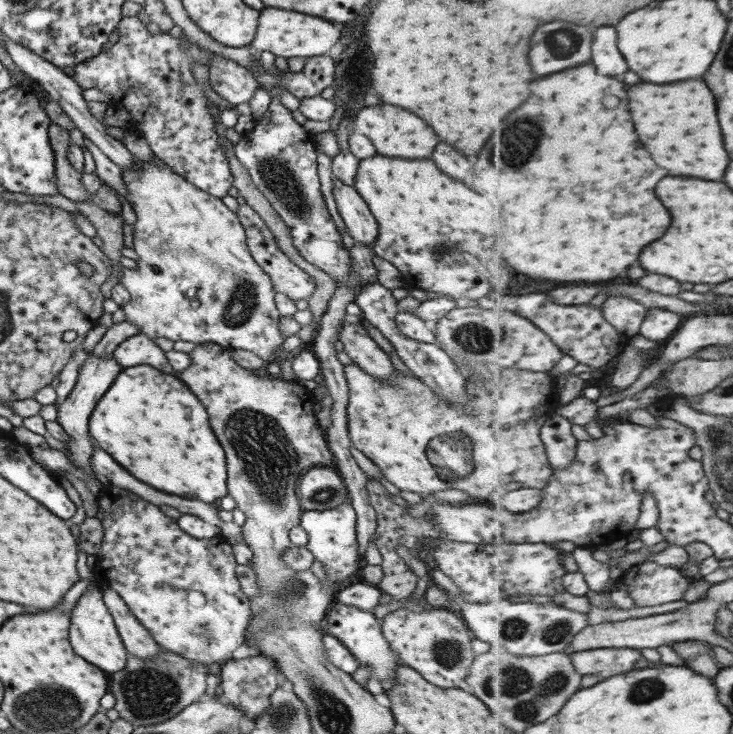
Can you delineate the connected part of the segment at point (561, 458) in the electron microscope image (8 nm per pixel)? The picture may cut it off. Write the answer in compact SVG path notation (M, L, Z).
M555 412L540 430L553 470L569 468L577 458L579 440L571 433L571 425L572 422L568 418Z

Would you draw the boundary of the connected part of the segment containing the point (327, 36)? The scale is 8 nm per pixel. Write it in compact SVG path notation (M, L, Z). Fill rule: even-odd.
M265 8L265 10L261 10L261 16L257 20L256 31L250 46L257 51L267 51L275 57L284 59L320 56L337 43L340 31L341 26L315 16L285 12L285 10L277 10L277 8Z

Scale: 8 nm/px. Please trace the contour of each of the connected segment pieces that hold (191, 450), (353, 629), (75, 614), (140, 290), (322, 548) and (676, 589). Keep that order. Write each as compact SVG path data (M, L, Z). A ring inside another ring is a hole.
M149 365L122 368L91 411L88 431L96 445L105 450L121 468L155 490L206 503L227 495L223 450L207 424L207 414L185 384L173 376L161 374Z
M333 602L325 614L327 632L335 637L349 652L359 666L369 666L369 678L377 680L382 689L388 691L393 686L394 668L399 665L393 657L388 642L380 631L380 621L373 616L373 612L364 611L356 606Z
M96 581L87 585L87 590L71 610L69 644L77 656L81 656L85 662L93 664L103 672L117 672L125 666L128 652L119 638L112 616L103 603L102 590L98 588Z
M161 159L154 161L135 161L134 166L138 171L130 171L129 169L122 169L121 176L123 184L126 188L126 200L130 204L133 214L135 214L135 223L132 224L132 244L135 254L139 256L136 262L136 268L127 269L120 265L116 266L117 271L120 272L119 283L127 290L130 299L120 306L125 316L125 321L129 321L138 328L138 332L148 336L149 338L167 338L167 340L185 340L185 342L199 343L215 343L219 347L226 349L241 348L241 350L249 350L259 356L264 364L269 362L278 362L286 365L283 358L287 352L275 353L277 346L284 340L284 336L279 332L278 324L280 316L278 315L275 303L273 303L274 289L270 283L270 278L262 271L262 268L253 261L249 255L246 245L246 236L241 224L237 220L236 214L230 211L221 199L215 198L205 191L199 190L190 182L187 182L182 176L175 174L162 162Z
M343 502L335 508L324 511L303 510L299 518L299 526L307 535L305 548L312 554L314 560L323 564L327 578L333 582L343 582L347 576L362 567L358 560L356 541L356 514L350 503Z
M651 561L635 564L621 577L637 607L683 601L692 583L680 569Z

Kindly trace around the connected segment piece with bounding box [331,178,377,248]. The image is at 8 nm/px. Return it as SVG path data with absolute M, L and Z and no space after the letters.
M332 178L331 189L333 200L339 216L341 216L347 232L355 243L372 248L372 242L377 236L377 224L365 202L361 200L353 186L347 186L343 181Z

